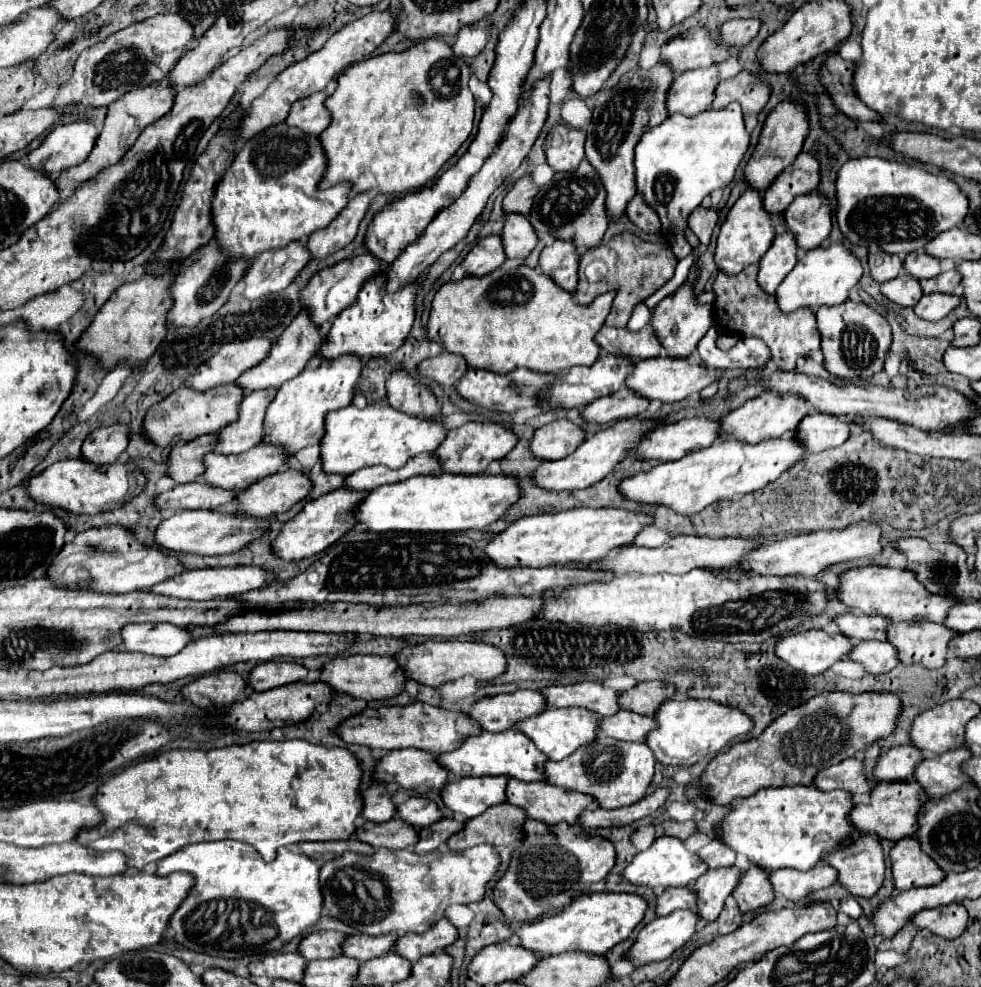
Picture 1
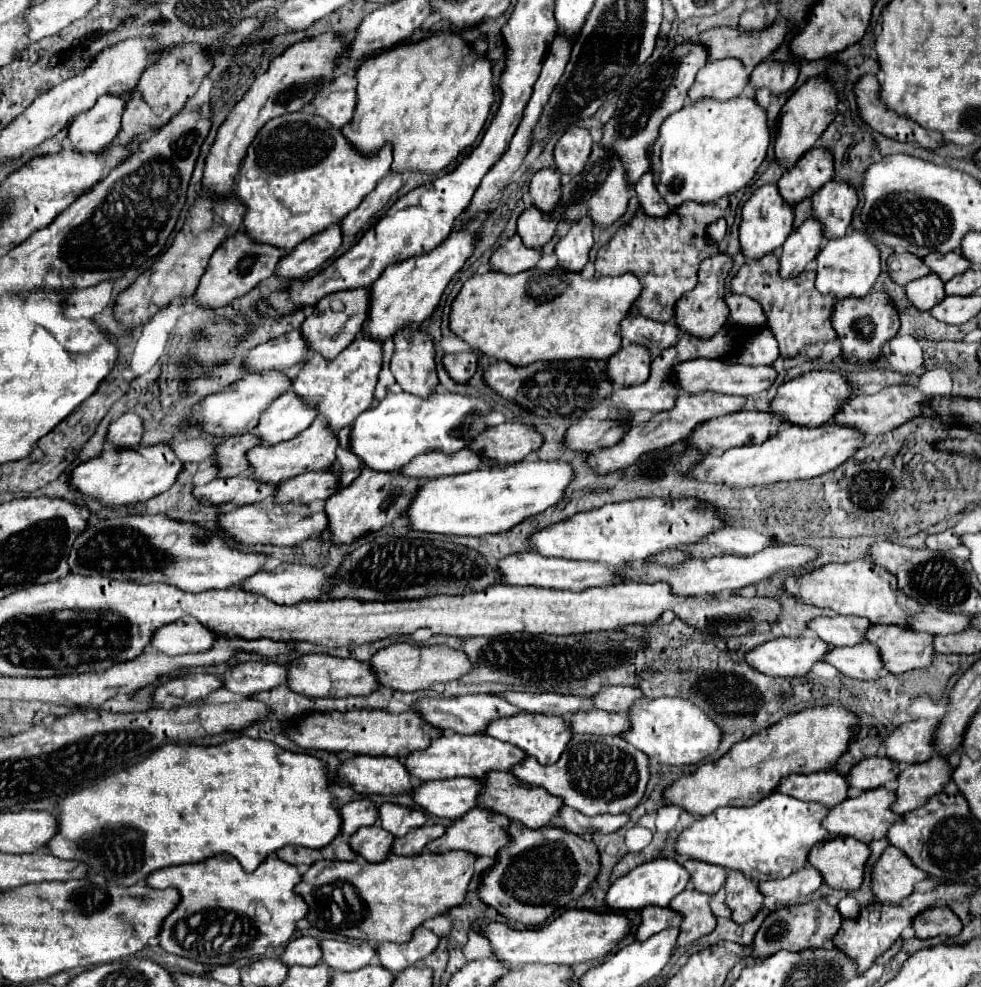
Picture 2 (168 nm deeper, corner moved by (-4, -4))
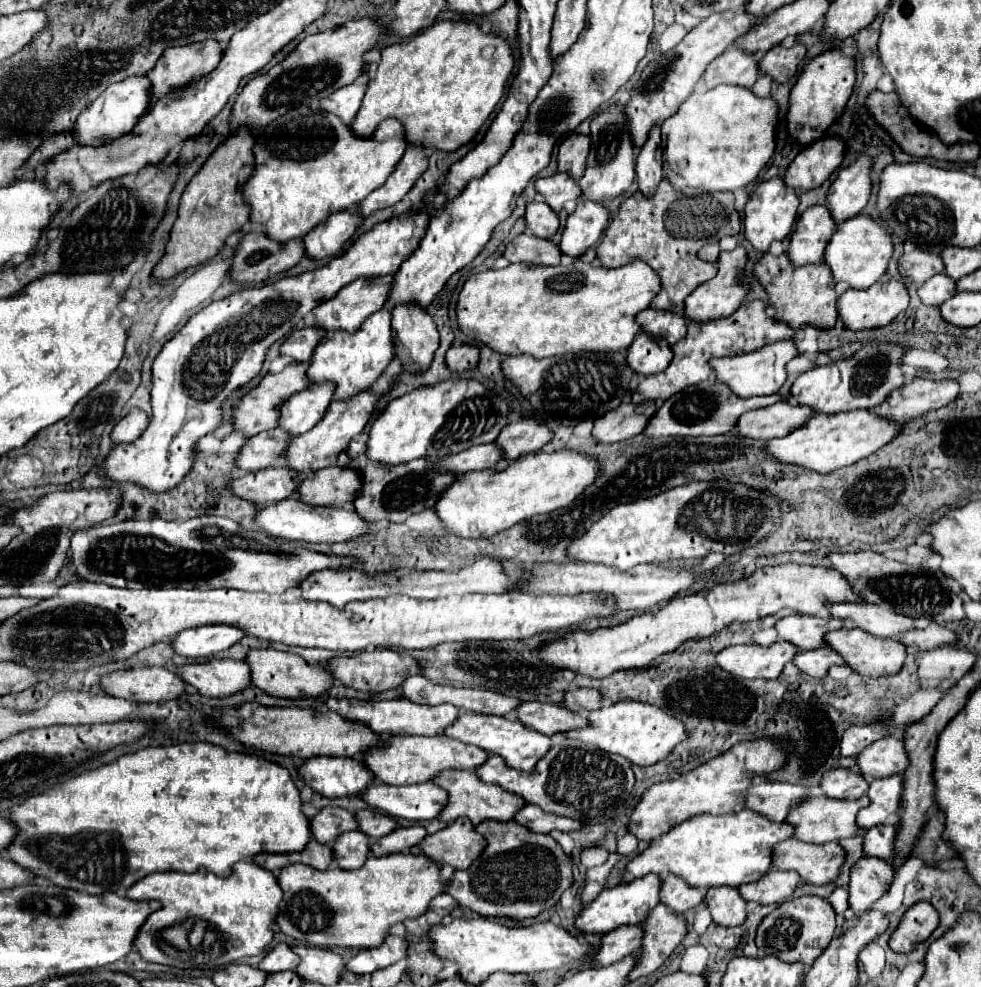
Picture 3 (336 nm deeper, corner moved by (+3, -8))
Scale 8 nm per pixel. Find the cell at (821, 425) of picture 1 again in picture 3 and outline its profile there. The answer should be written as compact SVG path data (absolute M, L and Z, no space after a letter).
M913 379L911 383L895 389L879 409L871 413L883 413L883 417L895 417L895 421L911 421L929 411L945 407L959 393L959 385L953 379L929 381Z

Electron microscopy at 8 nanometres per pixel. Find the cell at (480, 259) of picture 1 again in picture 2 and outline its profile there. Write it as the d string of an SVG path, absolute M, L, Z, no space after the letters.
M514 235L494 251L490 263L494 271L516 275L516 273L536 267L540 257L542 257L542 249L530 249L522 243L520 235Z

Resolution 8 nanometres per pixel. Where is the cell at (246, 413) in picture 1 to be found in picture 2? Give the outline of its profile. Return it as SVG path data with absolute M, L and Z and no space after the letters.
M288 391L280 395L266 413L262 413L262 421L258 423L256 433L268 445L276 445L302 433L308 425L312 425L316 415L318 411L314 405L308 405L294 391Z

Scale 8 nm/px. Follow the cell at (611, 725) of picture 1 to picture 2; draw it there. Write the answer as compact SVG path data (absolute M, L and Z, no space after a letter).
M600 709L578 711L570 717L572 733L590 733L590 735L620 735L626 729L626 713L608 713Z

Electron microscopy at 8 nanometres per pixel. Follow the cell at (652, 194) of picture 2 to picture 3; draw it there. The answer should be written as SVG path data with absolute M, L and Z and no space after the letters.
M655 125L649 133L649 139L645 141L645 145L641 147L639 155L637 155L637 185L639 191L649 197L655 195L657 185L663 179L663 159L661 159L661 133L659 133L661 125Z

